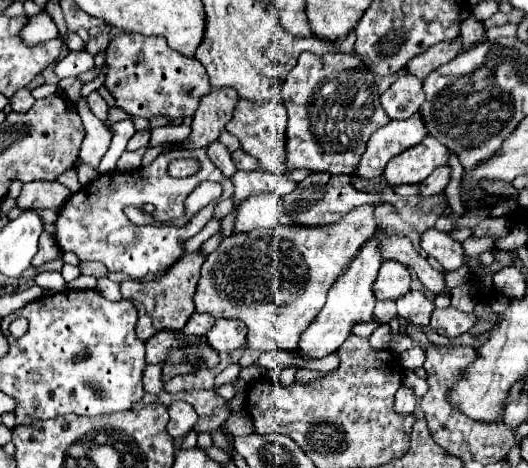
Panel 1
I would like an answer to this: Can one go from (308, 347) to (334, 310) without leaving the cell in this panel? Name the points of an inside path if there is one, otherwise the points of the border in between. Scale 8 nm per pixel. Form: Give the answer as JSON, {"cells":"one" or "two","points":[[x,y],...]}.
{"cells":"one","points":[[323,329]]}

